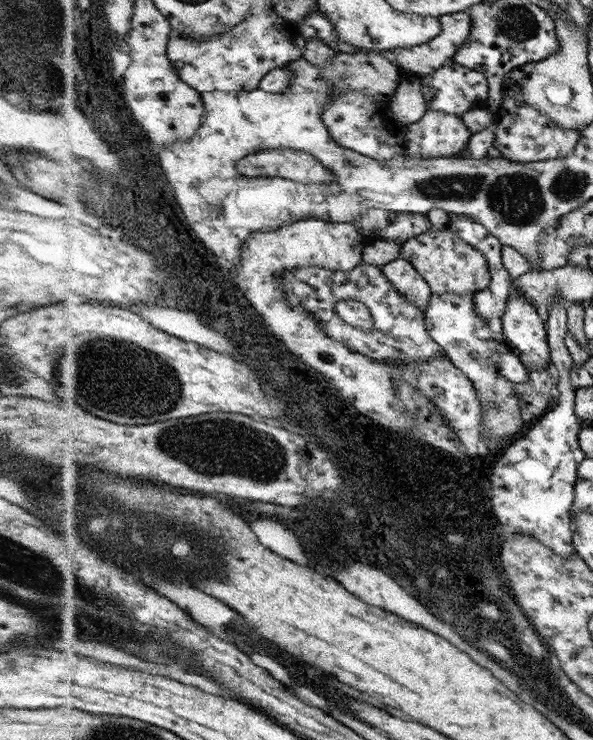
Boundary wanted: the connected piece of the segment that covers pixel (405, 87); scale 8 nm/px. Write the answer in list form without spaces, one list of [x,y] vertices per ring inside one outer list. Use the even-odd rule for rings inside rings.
[[[418,77],[403,79],[388,103],[389,109],[401,126],[418,122],[427,110],[422,92],[422,81]]]

